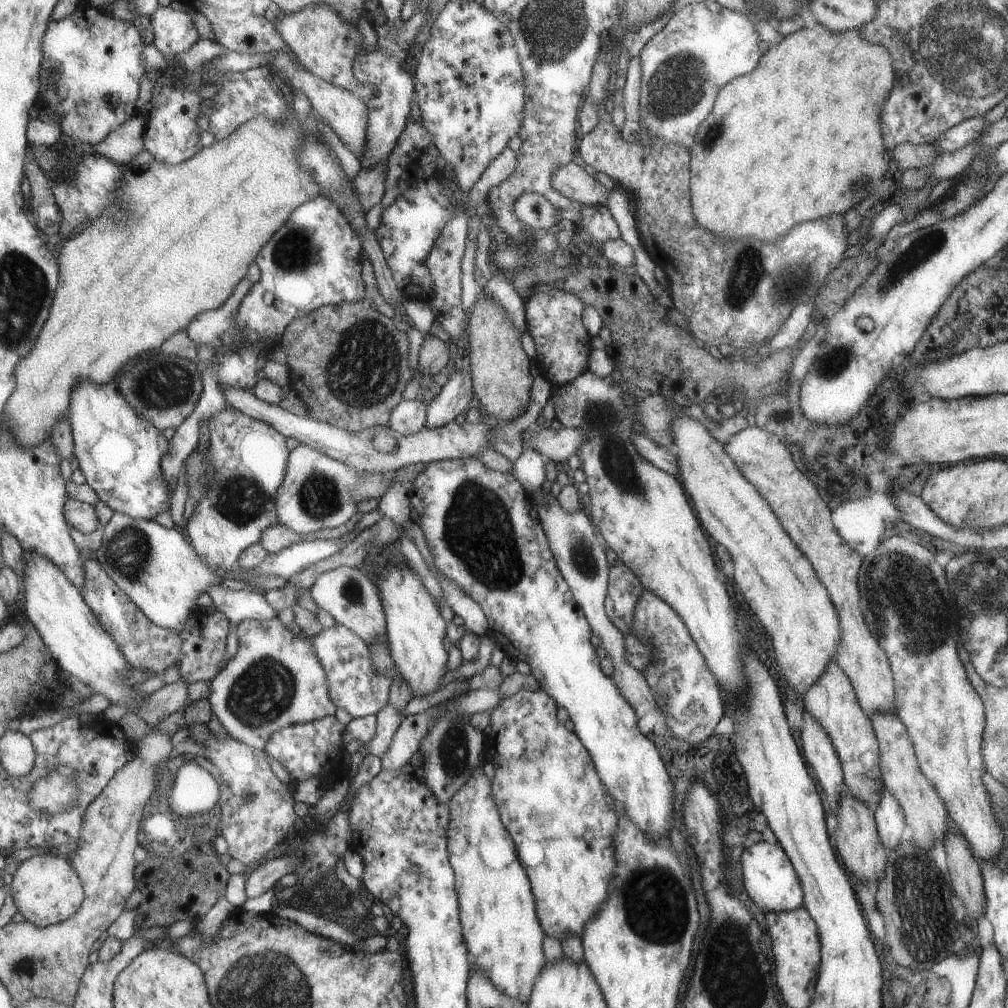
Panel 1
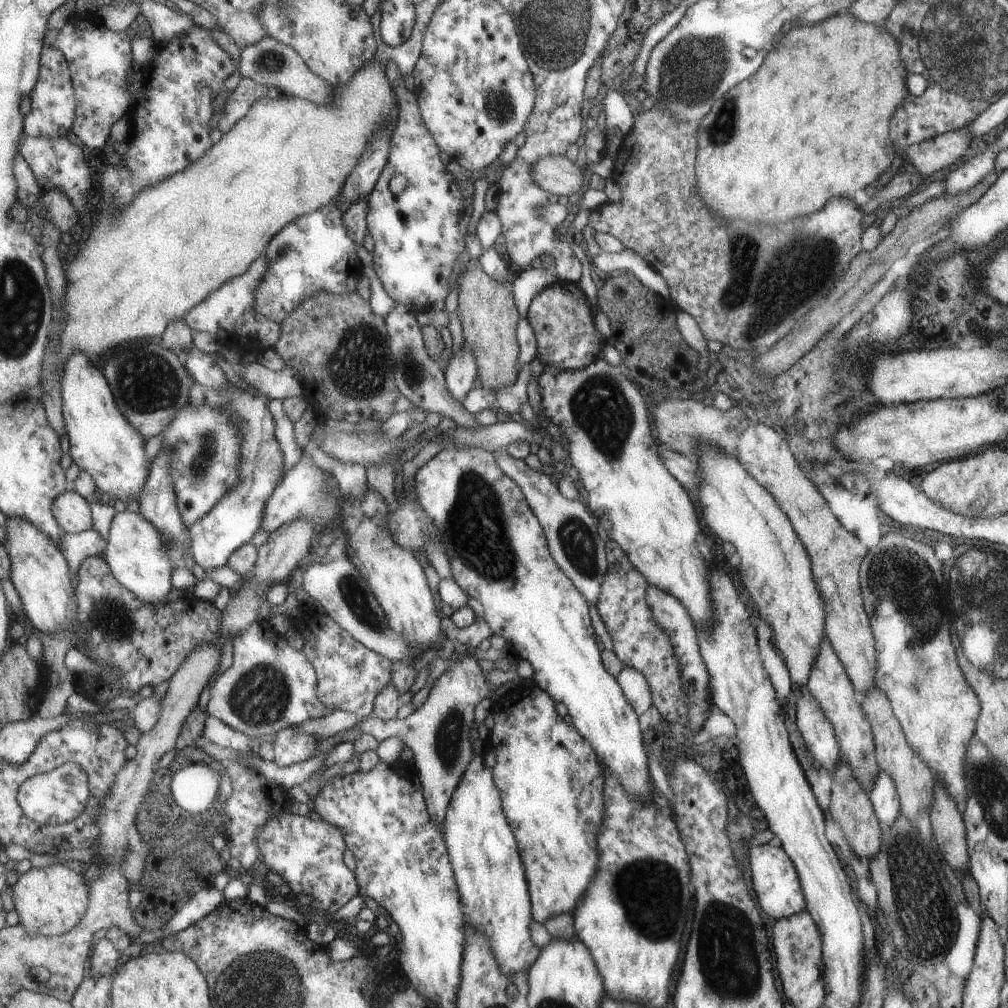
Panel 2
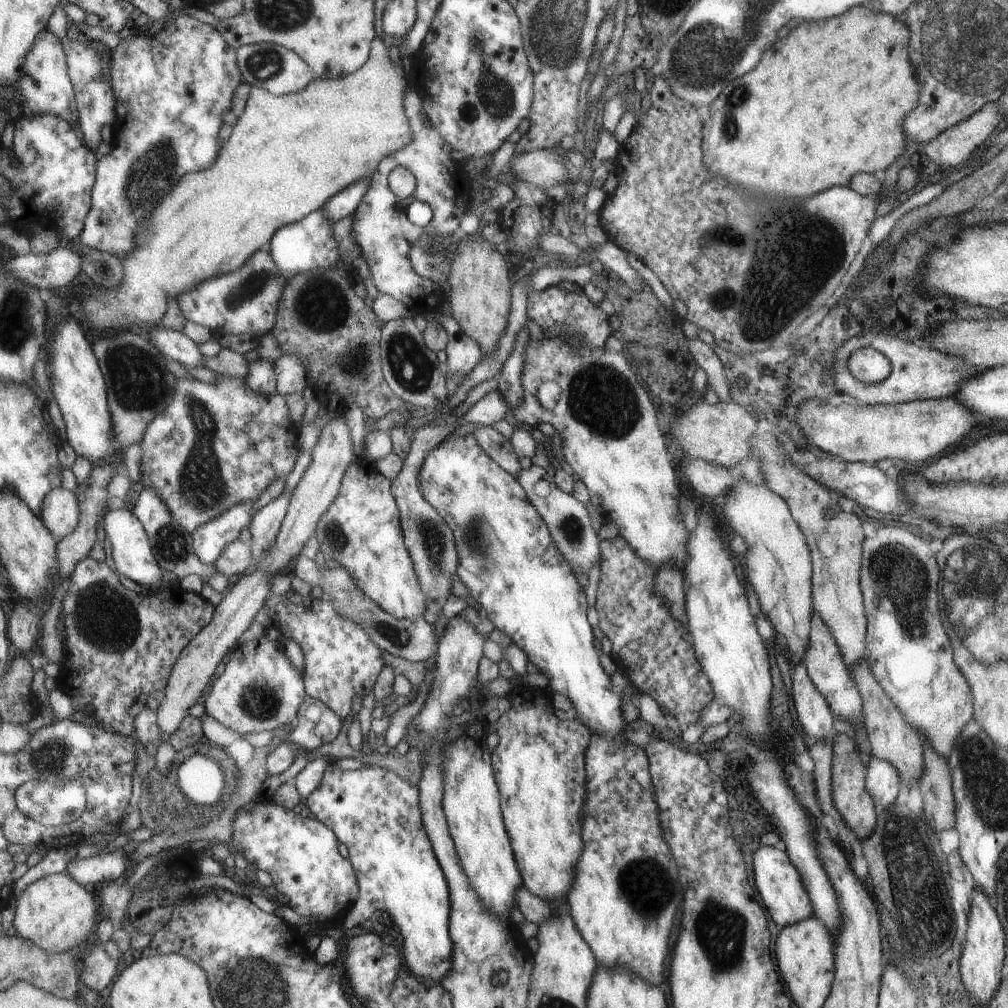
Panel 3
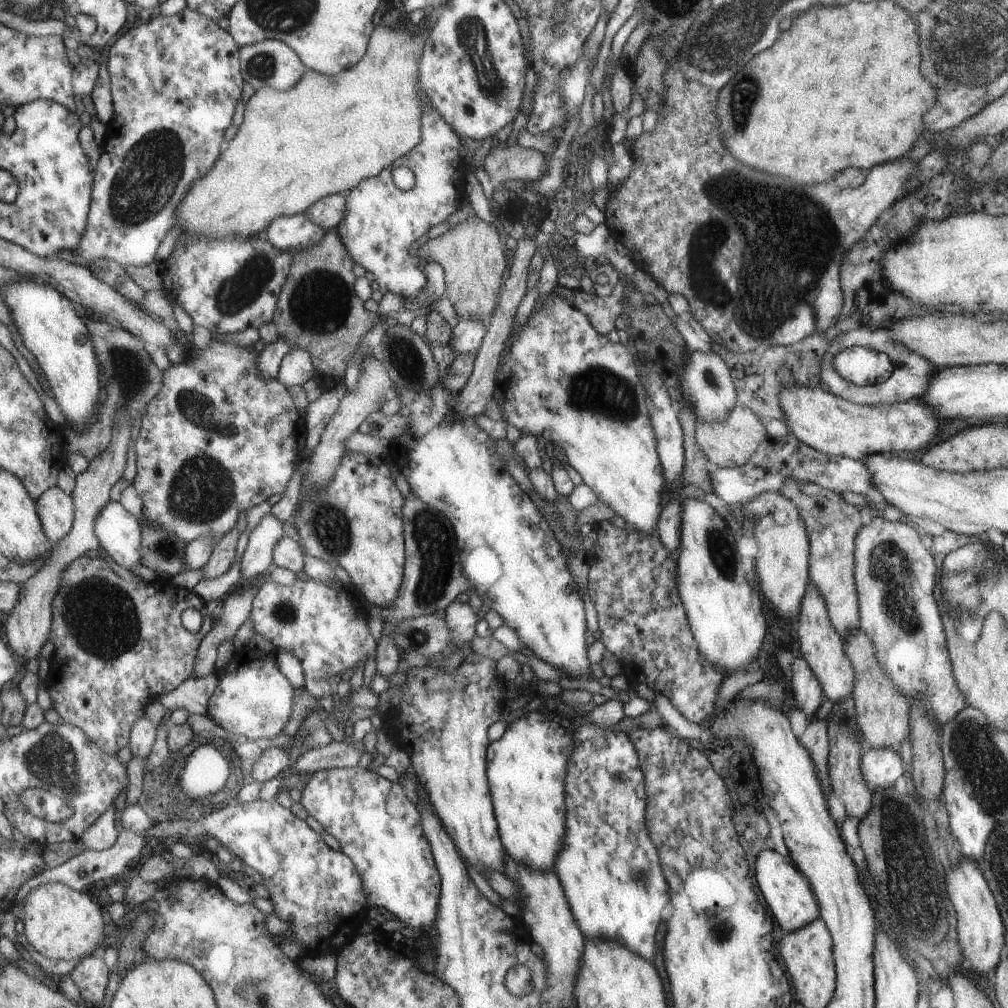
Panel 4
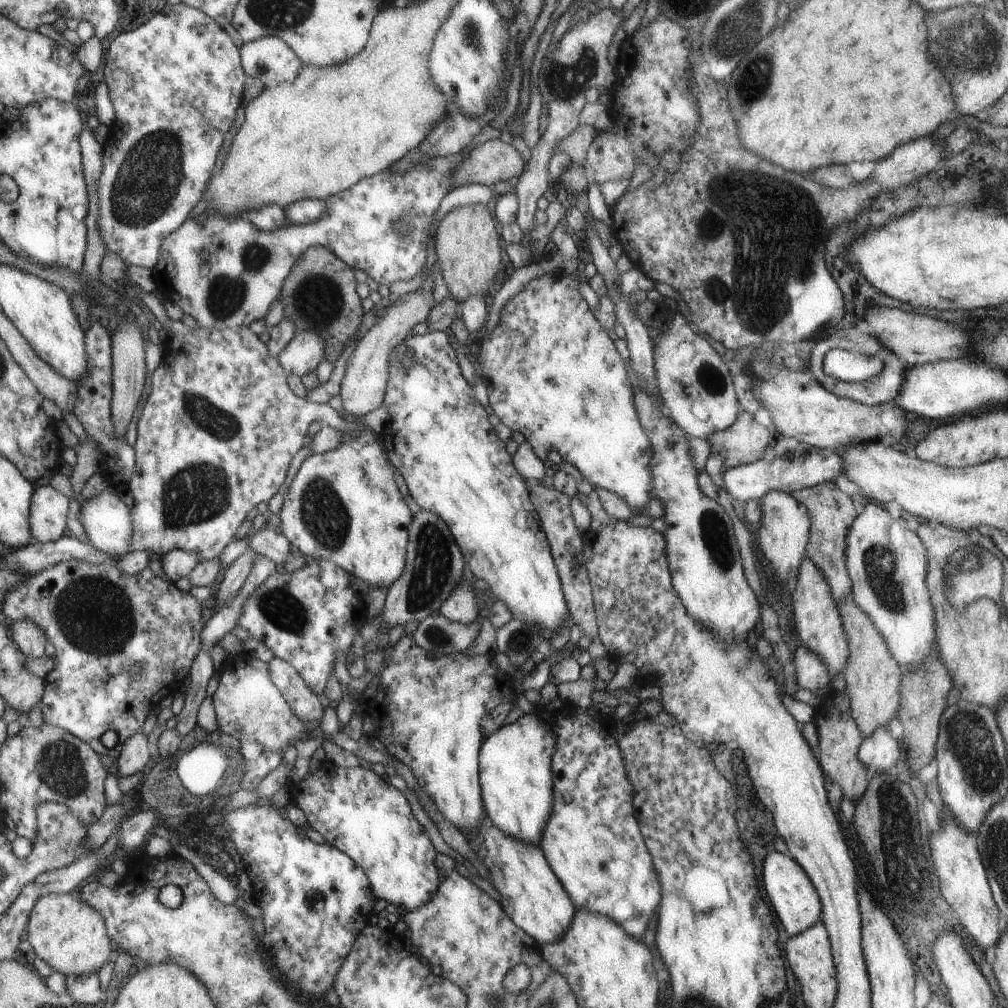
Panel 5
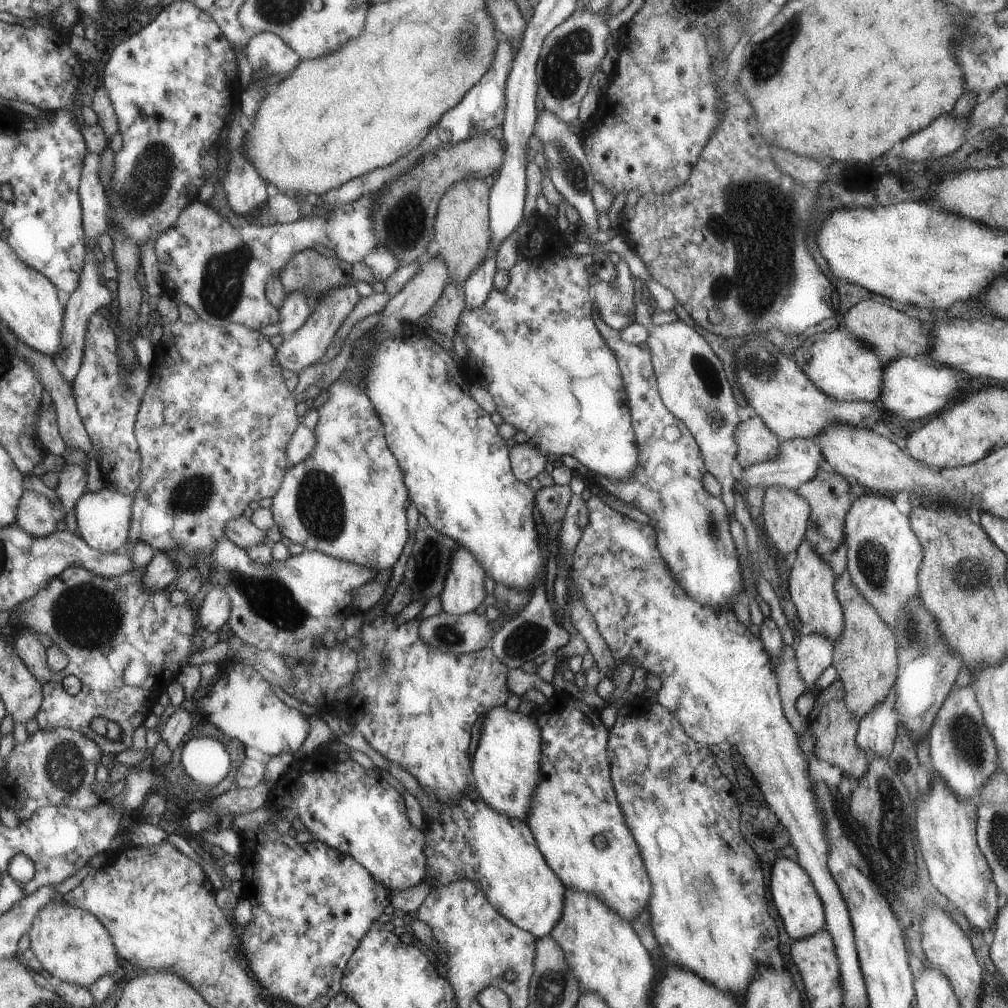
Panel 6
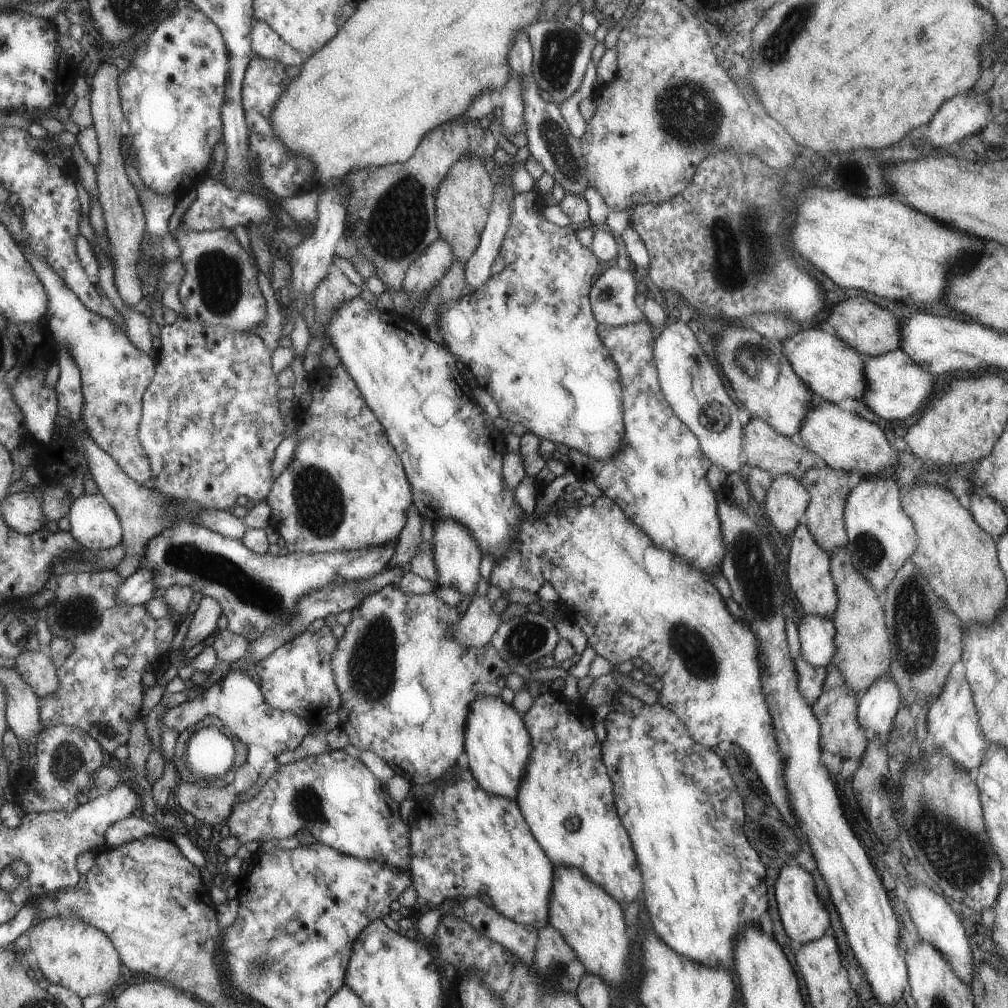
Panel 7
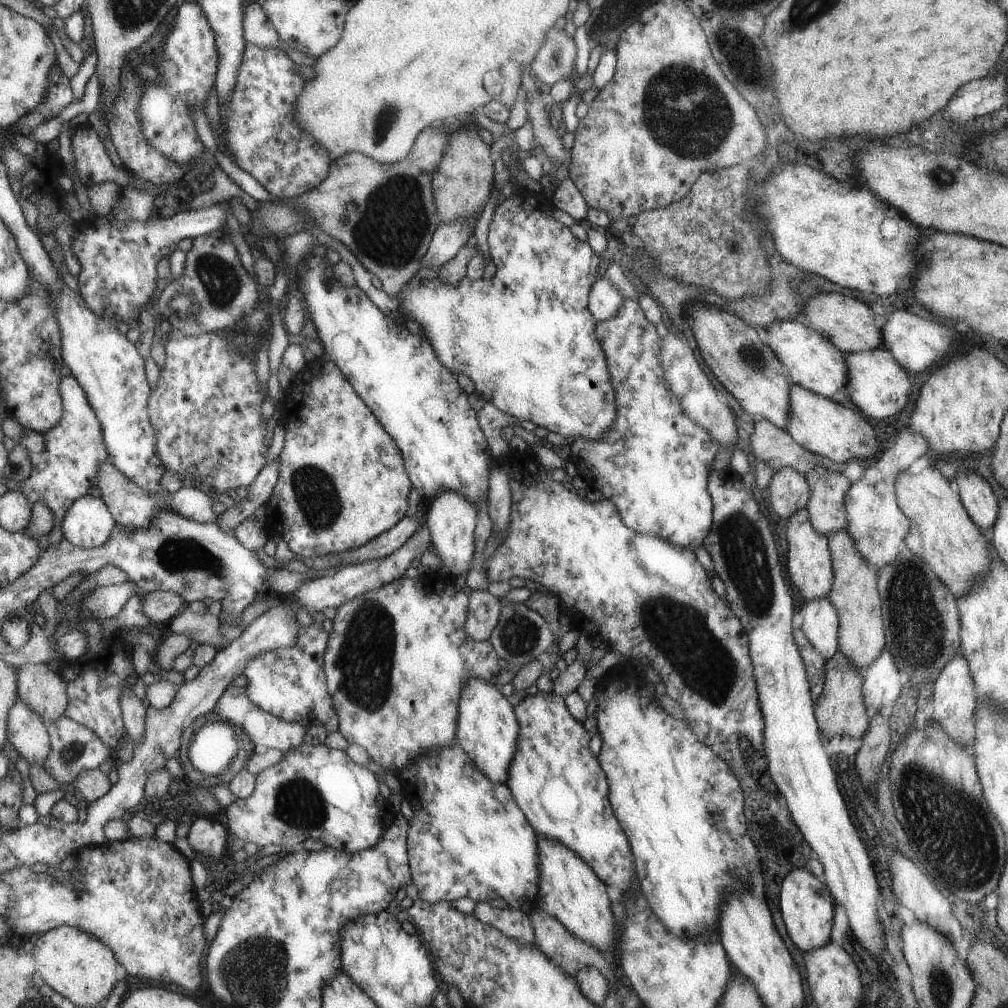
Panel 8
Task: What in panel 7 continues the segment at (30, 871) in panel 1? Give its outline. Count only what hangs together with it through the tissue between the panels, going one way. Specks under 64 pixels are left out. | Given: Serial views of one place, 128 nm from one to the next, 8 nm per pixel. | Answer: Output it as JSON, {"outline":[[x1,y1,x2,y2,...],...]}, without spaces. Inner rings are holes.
{"outline":[[73,916,40,920,35,925,29,935,29,947,37,955,40,976,72,990,81,999,113,990,124,967,108,934]]}

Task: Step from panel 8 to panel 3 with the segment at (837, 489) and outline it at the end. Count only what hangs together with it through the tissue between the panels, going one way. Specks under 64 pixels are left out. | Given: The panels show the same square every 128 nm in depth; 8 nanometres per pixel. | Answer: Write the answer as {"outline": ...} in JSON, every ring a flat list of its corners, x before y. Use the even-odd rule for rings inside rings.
{"outline":[[771,431,751,434,747,457,751,458,751,456,755,456,759,462,762,484,788,504,788,510,791,512,793,520,804,534,808,550,811,552,812,608,833,635,840,648,840,653,843,655,845,666,851,672,853,664,866,660,866,616,860,590,860,561,864,553,861,547,863,530,861,530,859,518,855,514,843,512,837,506,837,502,833,500,832,495,829,496,829,490,812,480,808,475,803,474,797,466,793,466,791,456,783,450,783,446,777,442,777,436]]}

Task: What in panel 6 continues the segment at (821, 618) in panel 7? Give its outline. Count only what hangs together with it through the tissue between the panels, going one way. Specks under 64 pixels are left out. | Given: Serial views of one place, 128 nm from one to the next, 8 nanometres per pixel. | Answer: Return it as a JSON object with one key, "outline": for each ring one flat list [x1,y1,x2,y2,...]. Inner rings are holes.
{"outline":[[804,630,795,646,796,665,807,686,811,686,827,667,832,664,832,643,825,635]]}

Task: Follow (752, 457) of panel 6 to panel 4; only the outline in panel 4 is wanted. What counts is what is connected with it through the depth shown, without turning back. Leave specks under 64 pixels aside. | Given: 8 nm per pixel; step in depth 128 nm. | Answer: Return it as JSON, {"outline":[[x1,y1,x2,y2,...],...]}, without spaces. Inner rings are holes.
{"outline":[[737,404,729,408,725,418,694,421,693,436,697,448,705,454,705,458,710,463,717,465,718,468,736,467,745,464,755,452,758,444,766,438,764,424,758,416,752,410,749,410,749,407]]}

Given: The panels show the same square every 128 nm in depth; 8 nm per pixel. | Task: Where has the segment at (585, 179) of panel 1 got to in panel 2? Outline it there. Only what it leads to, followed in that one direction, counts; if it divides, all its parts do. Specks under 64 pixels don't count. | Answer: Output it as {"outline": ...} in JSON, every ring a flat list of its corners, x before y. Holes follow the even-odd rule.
{"outline":[[564,155,563,156,545,156,541,160,537,160,531,166,531,175,533,182,535,182,544,192,557,195,557,196,571,196,580,192,582,187,583,172,579,162,570,162]]}

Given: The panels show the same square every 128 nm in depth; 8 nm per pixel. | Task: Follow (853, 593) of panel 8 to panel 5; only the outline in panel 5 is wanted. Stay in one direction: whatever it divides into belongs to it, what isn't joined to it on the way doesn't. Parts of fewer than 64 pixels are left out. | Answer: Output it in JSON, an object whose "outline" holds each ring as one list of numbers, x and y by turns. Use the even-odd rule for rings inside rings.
{"outline":[[845,596,837,605,849,652,849,662,843,670,844,694,848,696,857,727,863,732,863,737,867,737,877,730,877,726,883,728,893,717,898,716,903,671,893,660,892,654,889,654,884,638,881,638,873,623,869,622,869,618,857,608,851,598,852,596]]}

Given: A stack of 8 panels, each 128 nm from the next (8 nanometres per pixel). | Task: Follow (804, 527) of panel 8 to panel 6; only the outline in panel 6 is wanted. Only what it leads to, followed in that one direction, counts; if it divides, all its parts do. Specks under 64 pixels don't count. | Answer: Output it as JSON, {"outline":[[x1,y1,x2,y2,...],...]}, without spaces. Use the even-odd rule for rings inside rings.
{"outline":[[805,539,801,540,801,544,797,546,797,550,795,550,789,563,787,590,804,630,825,635,834,643,834,640,840,636,844,625,844,615,840,601,836,597,836,580,832,567,827,566,825,562,821,562,821,559,817,558,816,551,807,544]]}

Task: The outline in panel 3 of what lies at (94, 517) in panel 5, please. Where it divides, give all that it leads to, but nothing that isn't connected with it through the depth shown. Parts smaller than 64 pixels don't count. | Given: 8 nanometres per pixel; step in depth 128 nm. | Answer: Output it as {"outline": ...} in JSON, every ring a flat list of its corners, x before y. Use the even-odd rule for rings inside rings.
{"outline":[[125,507,121,510,111,510,103,520,107,538,112,545,111,558,115,563,115,568,119,574,128,578,134,583,146,585,149,591,153,593,161,592,171,587,170,582,164,582,161,574,161,566,157,564,157,560,153,558,151,541,145,533,144,526,131,511]]}

